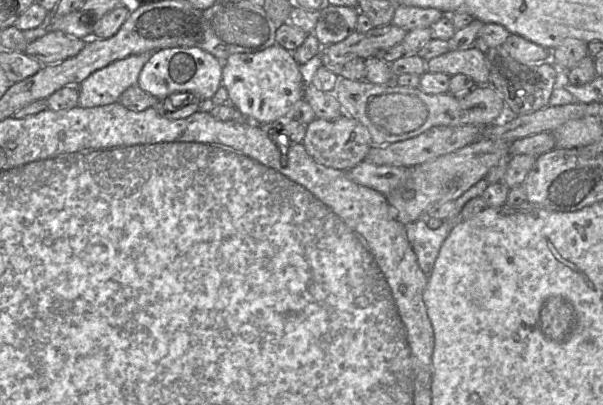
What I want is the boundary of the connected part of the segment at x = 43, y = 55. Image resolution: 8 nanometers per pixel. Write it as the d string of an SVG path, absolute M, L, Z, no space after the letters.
M48 31L27 44L25 54L42 65L56 64L77 55L86 45L80 38L60 31Z

